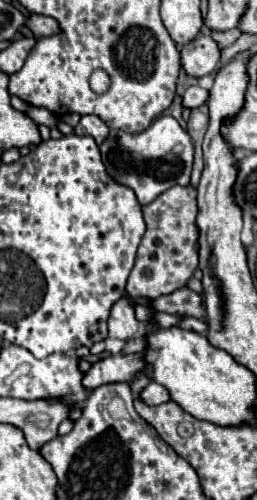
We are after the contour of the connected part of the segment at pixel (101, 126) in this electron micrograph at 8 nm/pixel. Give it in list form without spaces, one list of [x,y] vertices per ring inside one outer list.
[[[84,115],[80,119],[80,123],[74,127],[74,133],[76,135],[90,135],[90,137],[94,137],[96,143],[102,143],[108,137],[108,127],[100,117]]]

